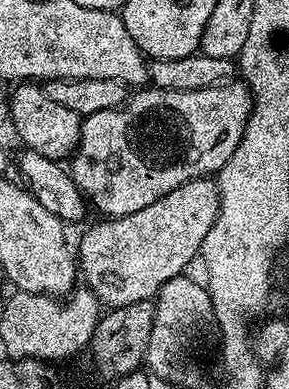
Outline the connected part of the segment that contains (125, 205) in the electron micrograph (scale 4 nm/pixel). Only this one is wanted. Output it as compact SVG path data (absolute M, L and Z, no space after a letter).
M230 80L190 93L157 88L139 89L114 110L92 112L82 118L82 135L77 150L69 159L69 174L91 205L98 206L102 213L99 215L123 218L132 212L140 212L140 208L156 204L160 196L180 188L194 178L217 175L224 164L228 164L228 156L236 152L253 108L250 87L242 80Z

